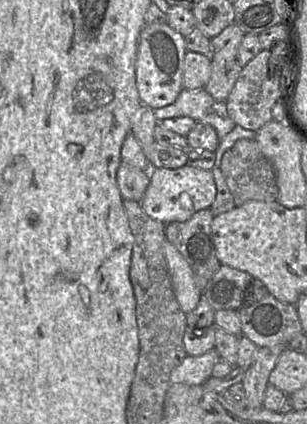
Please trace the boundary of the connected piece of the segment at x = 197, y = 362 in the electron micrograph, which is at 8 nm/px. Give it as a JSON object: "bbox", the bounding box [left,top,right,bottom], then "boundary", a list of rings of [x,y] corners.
{"bbox":[170,348,220,385],"boundary":[[[215,348],[200,356],[187,355],[170,374],[170,384],[201,385],[209,377],[220,355]]]}

